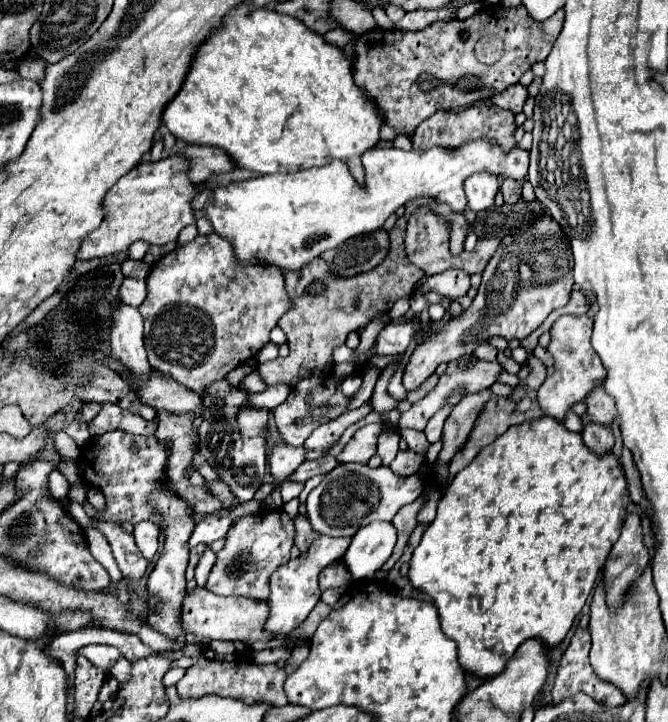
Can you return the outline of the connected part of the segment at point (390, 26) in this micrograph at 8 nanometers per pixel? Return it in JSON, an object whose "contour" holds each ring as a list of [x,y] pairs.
{"contour":[[[377,7],[372,10],[373,17],[378,28],[384,31],[393,31],[395,29],[394,23],[387,17],[383,7]]]}

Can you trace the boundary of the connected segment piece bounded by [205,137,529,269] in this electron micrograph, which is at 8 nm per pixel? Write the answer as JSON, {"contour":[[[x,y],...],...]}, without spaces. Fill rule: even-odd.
{"contour":[[[477,139],[465,141],[459,147],[441,147],[431,145],[425,149],[401,151],[395,147],[371,147],[361,155],[361,163],[365,169],[365,185],[359,185],[351,175],[345,161],[333,161],[323,167],[311,167],[297,173],[273,173],[261,175],[257,179],[249,179],[243,183],[217,187],[213,199],[207,203],[207,219],[211,221],[217,235],[231,241],[235,247],[235,255],[241,263],[269,263],[285,269],[301,269],[313,257],[319,257],[327,249],[335,249],[347,239],[371,233],[381,229],[389,215],[393,215],[399,207],[405,207],[417,199],[435,199],[447,203],[453,213],[463,213],[467,209],[467,199],[463,193],[463,181],[473,175],[487,171],[497,179],[515,179],[521,181],[527,177],[529,169],[529,151],[521,147],[513,147],[507,153],[499,147],[497,141]]]}

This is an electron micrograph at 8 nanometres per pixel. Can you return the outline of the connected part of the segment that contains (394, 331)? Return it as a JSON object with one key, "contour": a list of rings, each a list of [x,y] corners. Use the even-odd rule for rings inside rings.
{"contour":[[[419,317],[401,325],[385,325],[377,337],[377,355],[403,355],[419,333]]]}

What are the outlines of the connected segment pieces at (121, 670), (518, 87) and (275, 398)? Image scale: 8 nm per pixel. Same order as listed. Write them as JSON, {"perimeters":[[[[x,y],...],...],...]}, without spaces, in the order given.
{"perimeters":[[[[121,657],[118,659],[117,663],[114,665],[111,670],[111,675],[115,676],[120,685],[126,683],[131,677],[131,663],[125,659],[125,657]]],[[[515,83],[515,85],[511,85],[511,89],[507,89],[503,93],[497,93],[495,97],[491,97],[491,101],[497,107],[501,107],[501,109],[509,109],[513,113],[521,113],[521,107],[525,105],[527,97],[529,97],[527,87],[523,87],[521,83]]],[[[275,385],[275,387],[265,389],[263,393],[247,391],[247,399],[249,399],[249,403],[255,405],[255,407],[273,409],[273,405],[279,405],[279,401],[283,401],[283,397],[287,397],[289,389],[291,389],[291,387],[287,387],[287,385]]]]}

